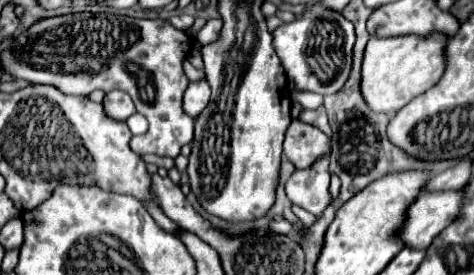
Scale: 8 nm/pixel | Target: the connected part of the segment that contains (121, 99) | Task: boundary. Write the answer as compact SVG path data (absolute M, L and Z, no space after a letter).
M110 91L110 93L106 93L102 105L104 105L106 113L112 119L118 119L118 121L126 121L132 113L136 113L136 107L134 107L132 99L126 93L122 93L122 91Z

